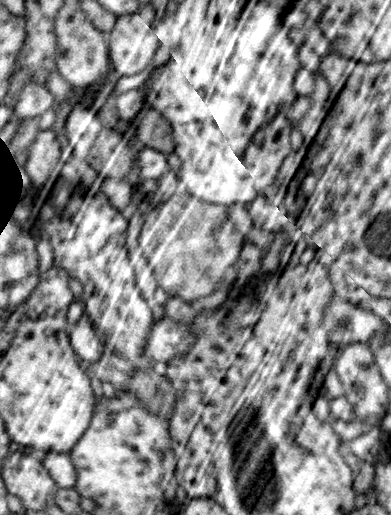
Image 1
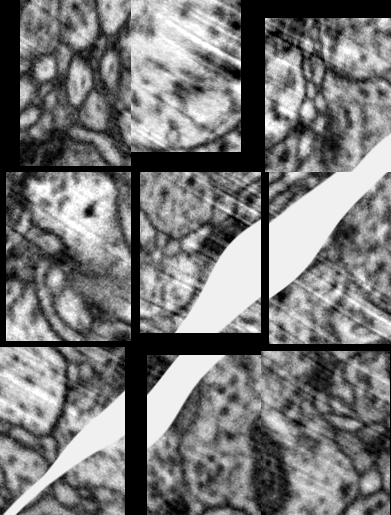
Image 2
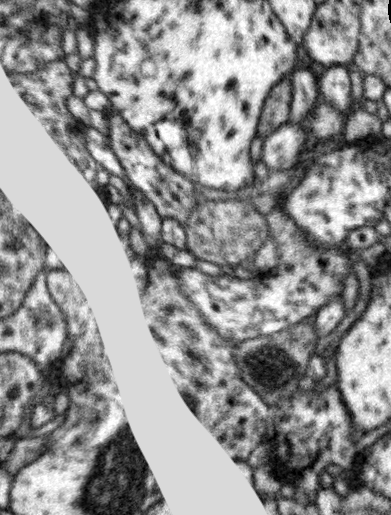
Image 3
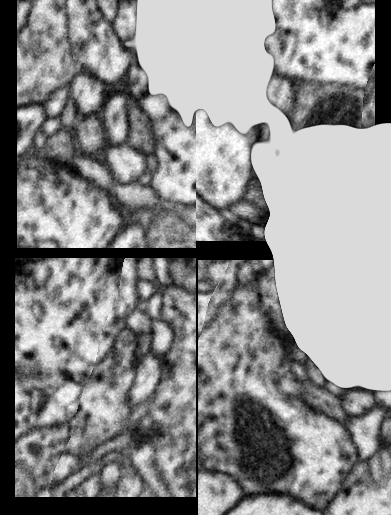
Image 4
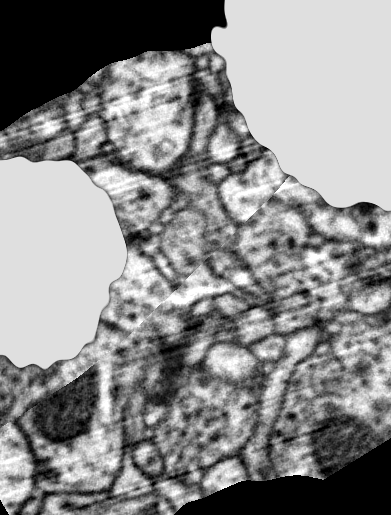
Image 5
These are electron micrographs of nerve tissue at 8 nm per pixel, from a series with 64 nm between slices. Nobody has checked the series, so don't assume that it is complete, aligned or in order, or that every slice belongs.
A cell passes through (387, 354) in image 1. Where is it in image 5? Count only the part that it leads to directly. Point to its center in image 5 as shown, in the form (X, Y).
(229, 480)

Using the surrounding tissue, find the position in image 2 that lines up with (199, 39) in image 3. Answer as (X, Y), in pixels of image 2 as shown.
(177, 17)

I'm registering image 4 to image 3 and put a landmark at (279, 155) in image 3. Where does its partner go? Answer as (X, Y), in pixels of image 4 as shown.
(133, 170)

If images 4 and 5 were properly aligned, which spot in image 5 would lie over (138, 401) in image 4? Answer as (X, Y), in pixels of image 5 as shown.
(343, 306)

